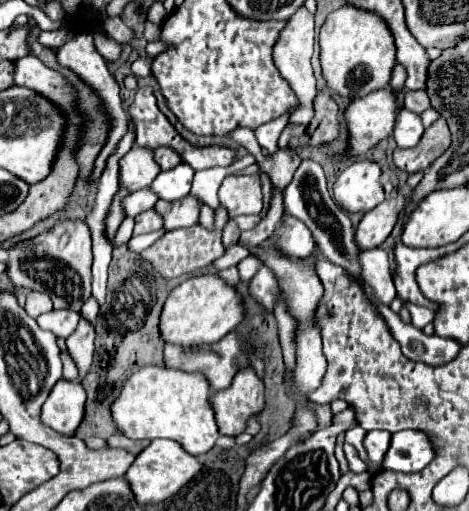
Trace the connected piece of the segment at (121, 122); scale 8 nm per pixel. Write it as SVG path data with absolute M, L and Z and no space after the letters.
M90 32L74 34L74 36L58 50L58 62L60 62L62 66L74 70L84 82L88 82L88 84L100 94L100 98L102 98L102 102L104 102L104 106L106 106L106 112L108 112L108 116L110 116L110 120L112 120L112 130L110 130L108 142L106 142L106 146L102 148L102 152L98 154L98 158L96 158L96 168L94 168L94 174L92 174L92 182L98 182L98 178L100 178L100 174L102 174L102 170L104 170L106 158L114 152L118 140L124 136L124 132L126 132L126 128L128 128L128 116L124 114L122 104L120 104L120 86L116 84L114 76L110 74L106 60L96 52L94 40L92 40L92 34L90 34Z

